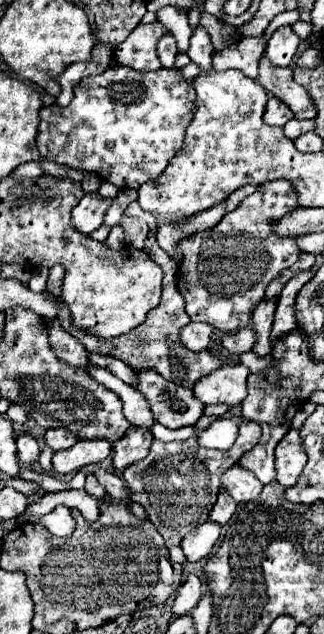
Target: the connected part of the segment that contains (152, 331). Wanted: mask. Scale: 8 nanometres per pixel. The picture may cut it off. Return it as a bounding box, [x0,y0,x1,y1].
[57,201,221,388]

